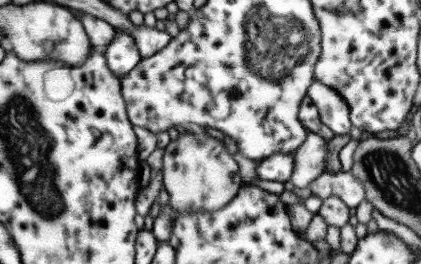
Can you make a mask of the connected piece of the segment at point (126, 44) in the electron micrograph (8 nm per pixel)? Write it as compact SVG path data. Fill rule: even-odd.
M117 29L114 41L105 49L108 63L116 76L131 75L143 60L136 37L126 30Z

